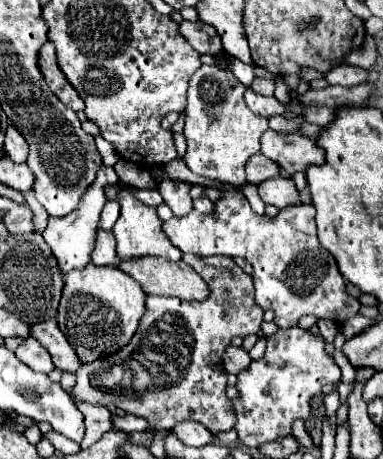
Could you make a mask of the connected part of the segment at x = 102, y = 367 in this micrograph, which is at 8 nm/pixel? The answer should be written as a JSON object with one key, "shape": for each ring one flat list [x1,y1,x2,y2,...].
{"shape":[[183,254,187,262,205,282,209,282,211,296,205,302,197,300,179,300,165,296,147,296,147,314,141,318,139,328,131,342,121,348,117,354,109,358,99,358,95,362,83,364,77,370,77,384,71,388,71,398,75,402,89,404,113,404,123,408,125,412,133,412,149,420,153,430,171,430,175,424,185,420,195,420,207,426,209,432,225,432,235,424,233,408,229,406,229,398,225,394,227,372,223,370,223,350,229,346,231,338,257,334,264,321,264,310,261,310,253,298,253,280,245,274,229,256,193,256]]}

